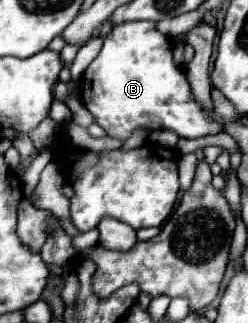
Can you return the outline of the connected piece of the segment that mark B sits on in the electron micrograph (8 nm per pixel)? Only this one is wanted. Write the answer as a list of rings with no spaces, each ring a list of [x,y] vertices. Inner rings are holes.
[[[155,22],[122,23],[114,28],[113,34],[115,36],[110,36],[110,33],[106,36],[98,56],[87,68],[87,74],[83,74],[81,78],[81,102],[95,116],[95,122],[101,128],[105,128],[111,138],[127,140],[135,128],[147,130],[167,128],[177,132],[181,138],[199,138],[223,130],[213,120],[207,120],[207,114],[191,96],[191,88],[187,84],[183,68],[173,64],[173,40],[169,36],[163,36],[155,28]]]

